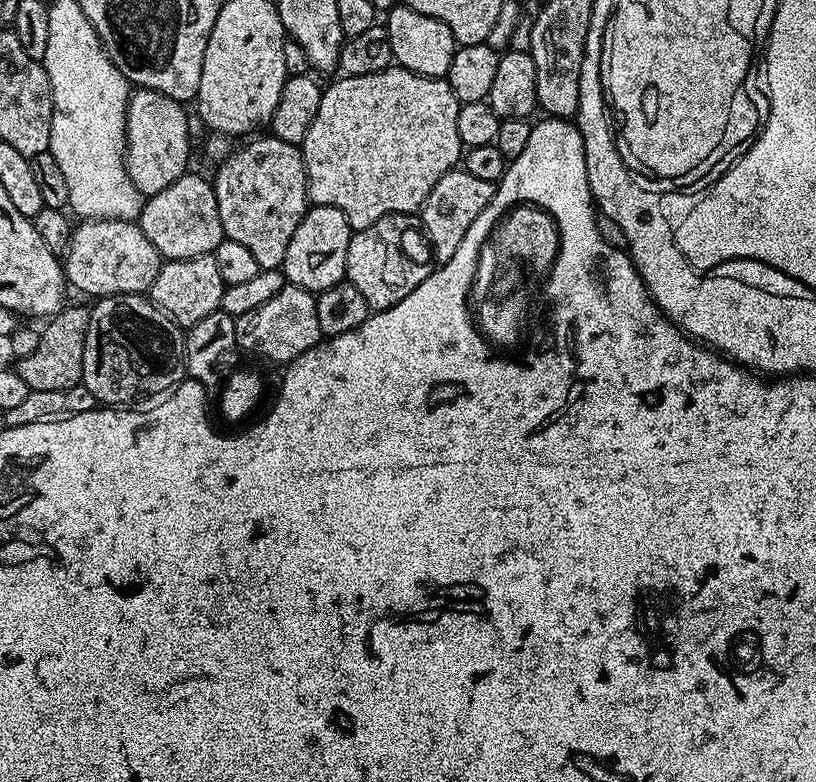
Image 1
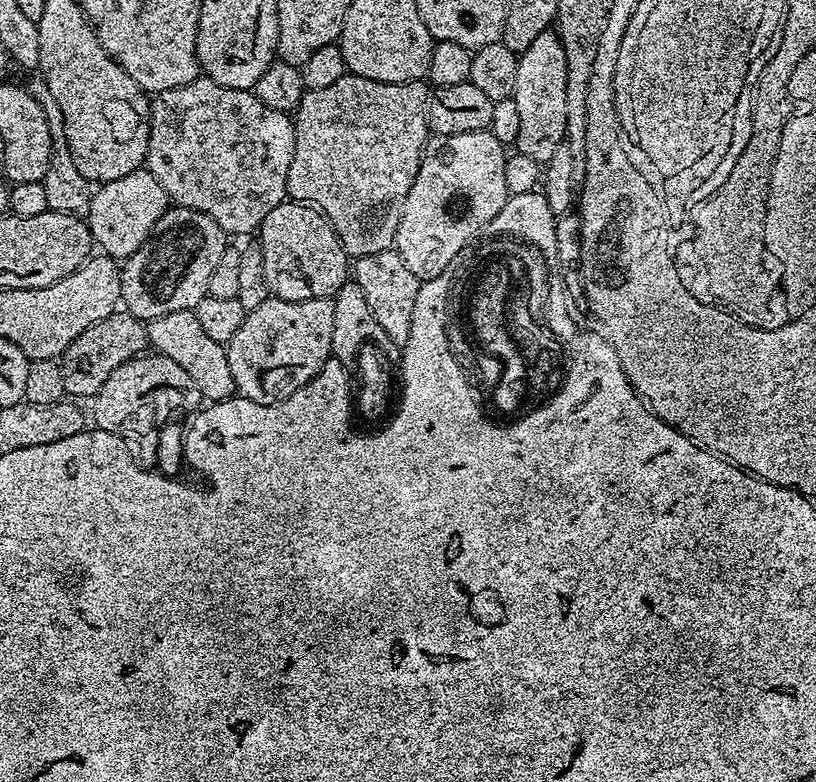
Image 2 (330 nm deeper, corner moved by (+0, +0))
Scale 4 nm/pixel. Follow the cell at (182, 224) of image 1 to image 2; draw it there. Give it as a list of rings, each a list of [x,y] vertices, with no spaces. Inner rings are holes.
[[[147,167],[134,170],[134,174],[114,178],[114,182],[99,185],[91,193],[86,211],[88,229],[92,231],[95,247],[117,262],[127,260],[152,237],[158,218],[162,218],[169,206],[170,201],[162,182],[158,182],[158,178],[154,178]]]

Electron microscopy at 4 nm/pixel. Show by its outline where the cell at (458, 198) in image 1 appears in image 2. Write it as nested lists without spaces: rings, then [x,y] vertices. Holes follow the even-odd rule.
[[[487,130],[449,136],[433,135],[425,144],[414,186],[410,186],[410,194],[406,194],[406,202],[402,206],[402,218],[398,222],[394,245],[396,251],[402,254],[402,262],[410,266],[410,271],[421,282],[445,275],[449,271],[447,268],[451,266],[452,259],[483,228],[487,229],[494,214],[498,214],[498,210],[506,206],[509,195],[506,190],[505,155],[505,145],[500,144],[498,138],[494,138],[494,134]]]

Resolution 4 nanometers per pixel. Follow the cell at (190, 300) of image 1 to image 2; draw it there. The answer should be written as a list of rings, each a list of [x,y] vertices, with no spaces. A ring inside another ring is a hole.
[[[169,206],[162,214],[162,218],[158,218],[152,237],[136,253],[123,261],[120,273],[122,282],[120,295],[123,307],[130,315],[145,322],[162,318],[162,314],[171,314],[174,310],[195,309],[196,304],[202,302],[202,298],[208,295],[210,274],[215,264],[222,258],[222,250],[228,247],[230,247],[229,237],[222,230],[222,226],[214,222],[214,218],[198,210]]]

